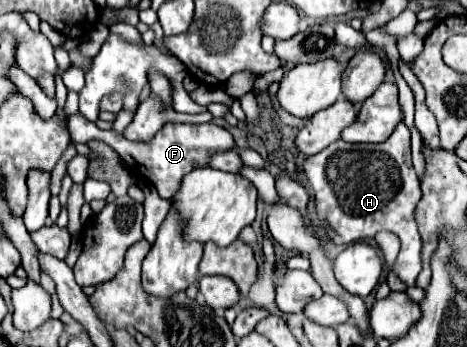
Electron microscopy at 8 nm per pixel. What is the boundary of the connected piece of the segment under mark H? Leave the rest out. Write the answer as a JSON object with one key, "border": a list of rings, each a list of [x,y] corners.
{"border":[[[400,121],[400,125],[396,125],[394,133],[384,141],[384,143],[346,143],[346,141],[336,141],[332,145],[328,145],[324,151],[308,157],[304,161],[304,173],[306,179],[314,191],[314,203],[316,203],[316,213],[318,219],[324,221],[328,227],[334,229],[334,233],[338,237],[332,237],[334,243],[356,243],[356,241],[368,241],[374,239],[374,235],[378,231],[392,231],[394,235],[398,235],[402,247],[394,265],[394,271],[398,273],[398,277],[408,285],[416,285],[416,277],[418,271],[422,269],[420,265],[420,249],[422,249],[422,239],[418,235],[418,227],[414,223],[414,207],[418,205],[420,199],[420,181],[418,175],[412,167],[412,155],[410,155],[410,131],[404,125],[404,121]]]}

